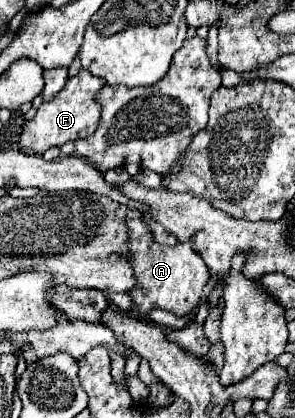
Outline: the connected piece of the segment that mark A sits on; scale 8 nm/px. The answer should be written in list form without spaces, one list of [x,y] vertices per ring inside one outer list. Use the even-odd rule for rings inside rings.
[[[128,209],[126,226],[129,233],[128,257],[131,259],[133,271],[137,275],[137,285],[129,291],[129,295],[135,303],[133,311],[137,311],[141,317],[147,317],[147,311],[155,309],[155,307],[173,311],[179,317],[191,313],[201,299],[203,287],[211,279],[211,273],[209,273],[205,261],[201,259],[201,255],[197,251],[193,251],[191,241],[179,243],[175,247],[161,247],[159,243],[155,243],[142,219],[142,213],[135,209]]]

